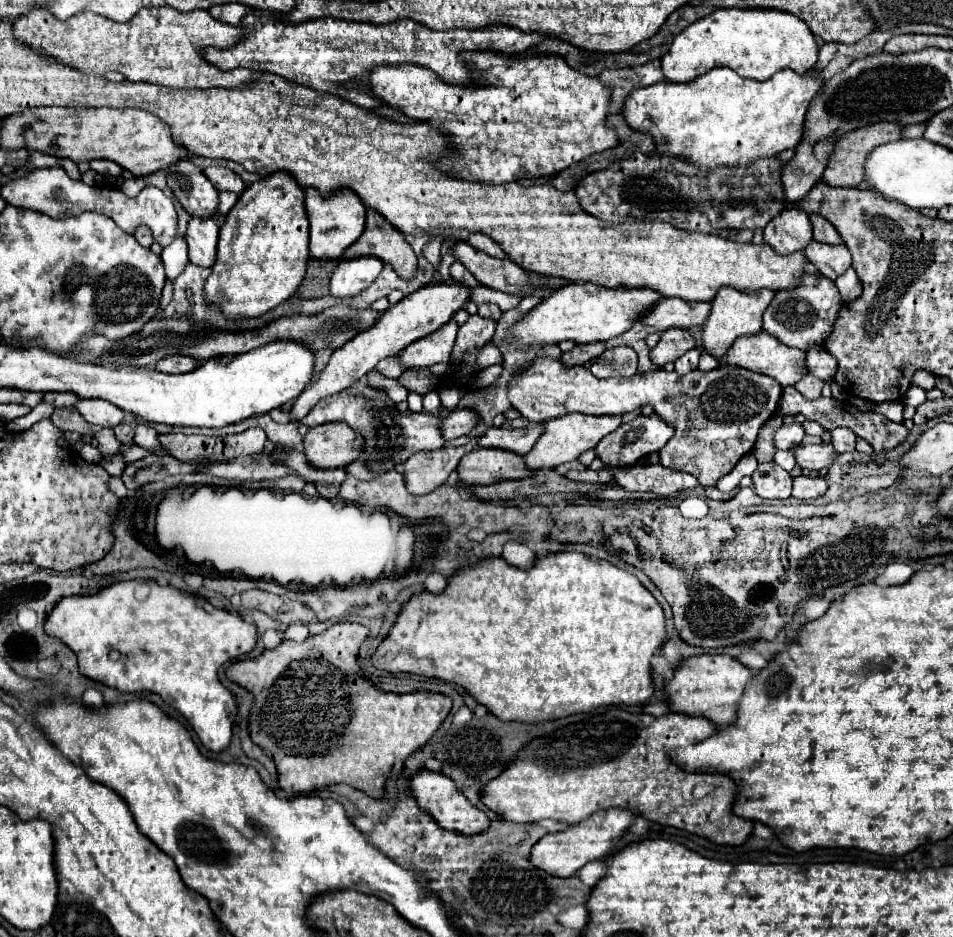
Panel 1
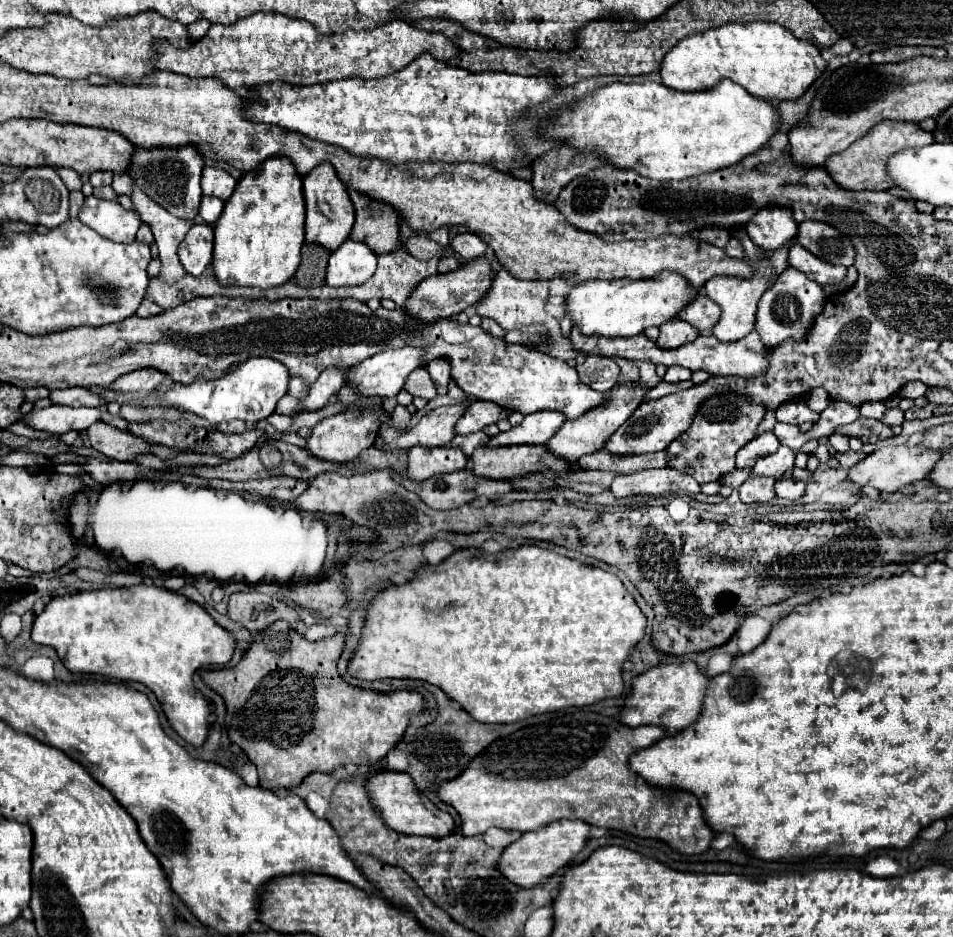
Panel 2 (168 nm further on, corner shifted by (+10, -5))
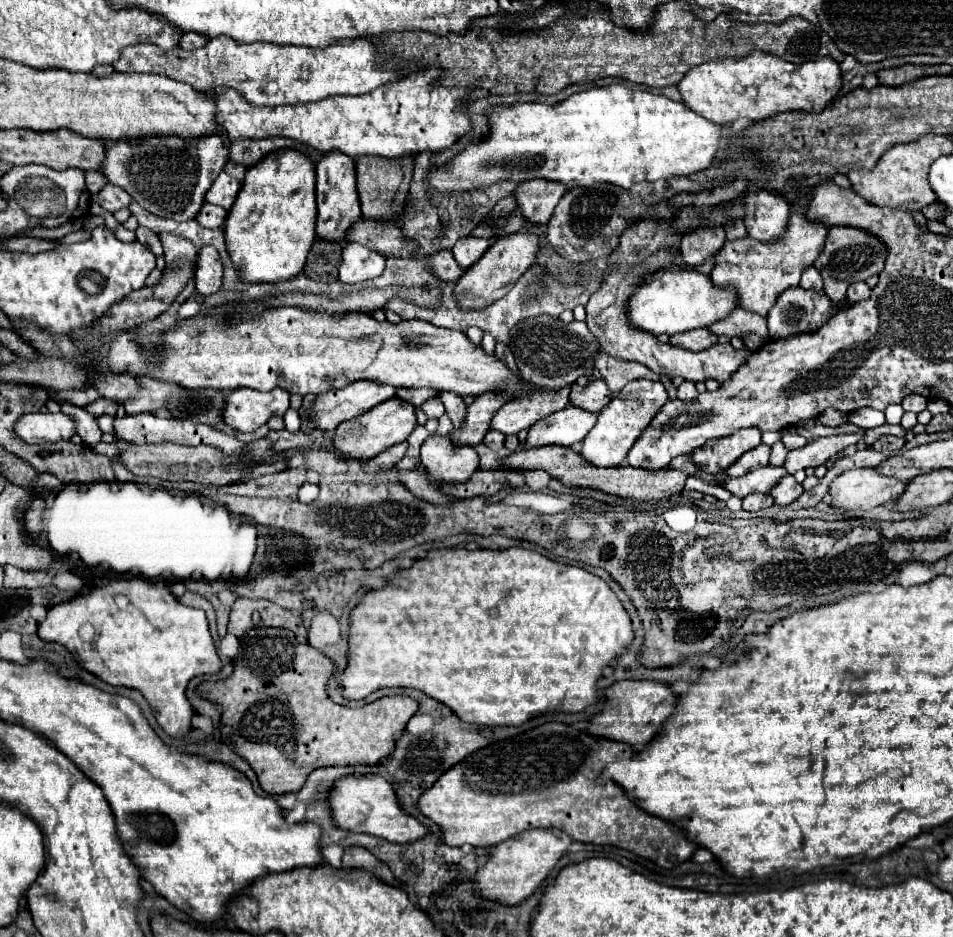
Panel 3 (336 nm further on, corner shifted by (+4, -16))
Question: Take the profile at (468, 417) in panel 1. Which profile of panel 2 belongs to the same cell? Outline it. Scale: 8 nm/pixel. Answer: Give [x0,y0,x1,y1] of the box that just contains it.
[455,401,511,435]

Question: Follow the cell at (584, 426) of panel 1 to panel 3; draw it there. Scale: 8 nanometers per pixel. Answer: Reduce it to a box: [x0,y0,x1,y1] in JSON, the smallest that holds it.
[577,380,667,466]

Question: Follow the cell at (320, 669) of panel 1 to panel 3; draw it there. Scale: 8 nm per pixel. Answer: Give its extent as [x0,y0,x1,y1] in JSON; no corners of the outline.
[197,628,419,794]

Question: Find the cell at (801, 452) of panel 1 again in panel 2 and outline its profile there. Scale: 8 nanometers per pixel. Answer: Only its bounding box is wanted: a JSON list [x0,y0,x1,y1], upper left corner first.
[751,447,795,477]

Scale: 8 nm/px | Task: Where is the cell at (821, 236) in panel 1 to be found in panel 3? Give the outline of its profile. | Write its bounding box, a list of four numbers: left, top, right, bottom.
[815,226,887,304]

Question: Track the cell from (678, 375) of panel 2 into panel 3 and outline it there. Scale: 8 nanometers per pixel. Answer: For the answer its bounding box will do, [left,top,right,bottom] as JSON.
[677,380,697,400]

